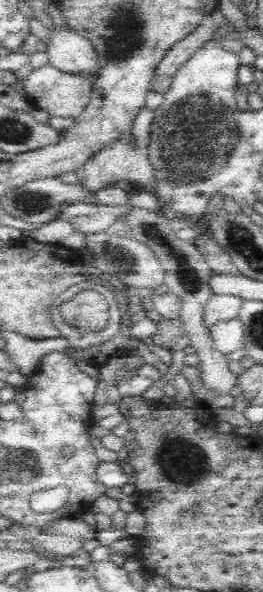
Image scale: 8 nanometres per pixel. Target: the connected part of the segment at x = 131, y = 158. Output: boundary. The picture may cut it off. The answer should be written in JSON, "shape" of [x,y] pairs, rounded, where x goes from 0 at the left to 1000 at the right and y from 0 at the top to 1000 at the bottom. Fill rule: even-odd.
{"shape":[[[471,235],[433,238],[308,282],[304,307],[365,324],[464,302],[559,318],[593,309],[593,287],[563,258],[513,252]]]}

